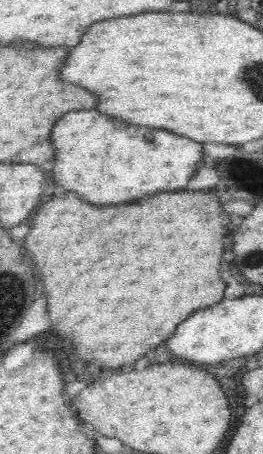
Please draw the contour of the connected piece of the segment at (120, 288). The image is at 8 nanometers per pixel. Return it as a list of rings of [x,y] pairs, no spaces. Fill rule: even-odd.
[[[187,189],[180,190],[180,193],[158,192],[158,195],[144,197],[144,199],[134,201],[134,203],[116,205],[116,207],[92,205],[92,203],[80,198],[76,192],[65,192],[46,201],[35,211],[30,223],[30,232],[24,239],[22,249],[26,251],[28,259],[36,261],[36,271],[42,275],[44,291],[48,297],[48,311],[50,311],[52,327],[62,337],[66,337],[74,343],[78,358],[84,360],[86,366],[99,365],[100,369],[108,367],[117,371],[131,368],[146,353],[166,341],[176,331],[177,325],[180,325],[184,319],[188,319],[189,315],[224,299],[226,281],[220,276],[220,269],[222,269],[222,257],[226,251],[226,247],[224,247],[226,235],[230,231],[230,229],[226,229],[226,225],[230,225],[232,219],[228,213],[220,213],[220,205],[218,196],[214,193],[188,193]]]

